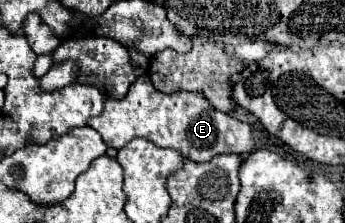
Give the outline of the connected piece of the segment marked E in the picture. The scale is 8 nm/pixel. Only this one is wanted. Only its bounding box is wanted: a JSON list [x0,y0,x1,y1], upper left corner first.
[87,77,255,163]

